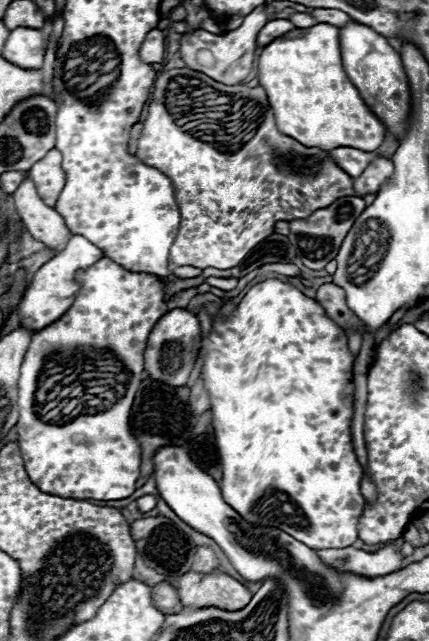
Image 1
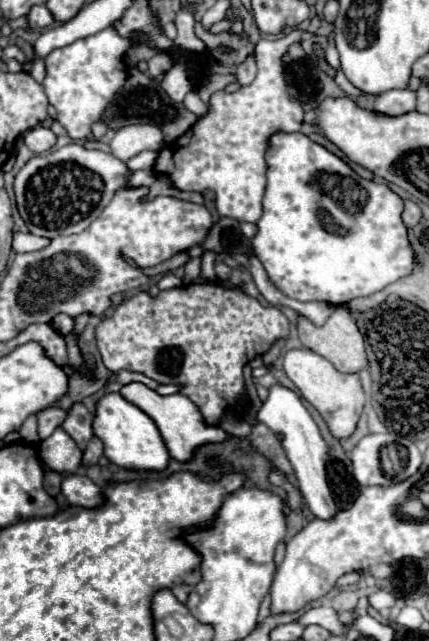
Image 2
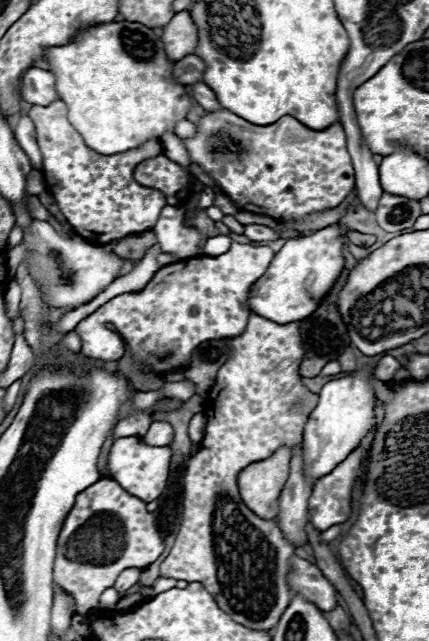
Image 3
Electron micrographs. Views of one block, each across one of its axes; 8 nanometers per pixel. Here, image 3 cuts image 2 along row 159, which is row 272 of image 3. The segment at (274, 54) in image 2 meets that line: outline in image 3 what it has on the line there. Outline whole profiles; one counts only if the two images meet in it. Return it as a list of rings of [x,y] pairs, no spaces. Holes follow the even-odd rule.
[[[232,242],[230,250],[220,256],[202,256],[202,258],[190,258],[182,262],[174,262],[170,266],[164,266],[156,272],[156,276],[146,284],[140,292],[120,294],[100,306],[94,314],[84,318],[78,324],[78,334],[82,338],[82,354],[90,358],[90,344],[86,348],[86,342],[90,342],[90,326],[94,324],[114,324],[118,334],[124,338],[126,344],[130,344],[134,358],[140,362],[140,366],[154,374],[164,374],[176,368],[184,368],[190,360],[192,350],[208,340],[220,340],[220,338],[234,338],[242,334],[246,328],[246,322],[250,318],[250,306],[248,306],[248,292],[250,286],[266,272],[274,258],[274,252],[268,246],[252,246],[252,244],[238,244]]]

